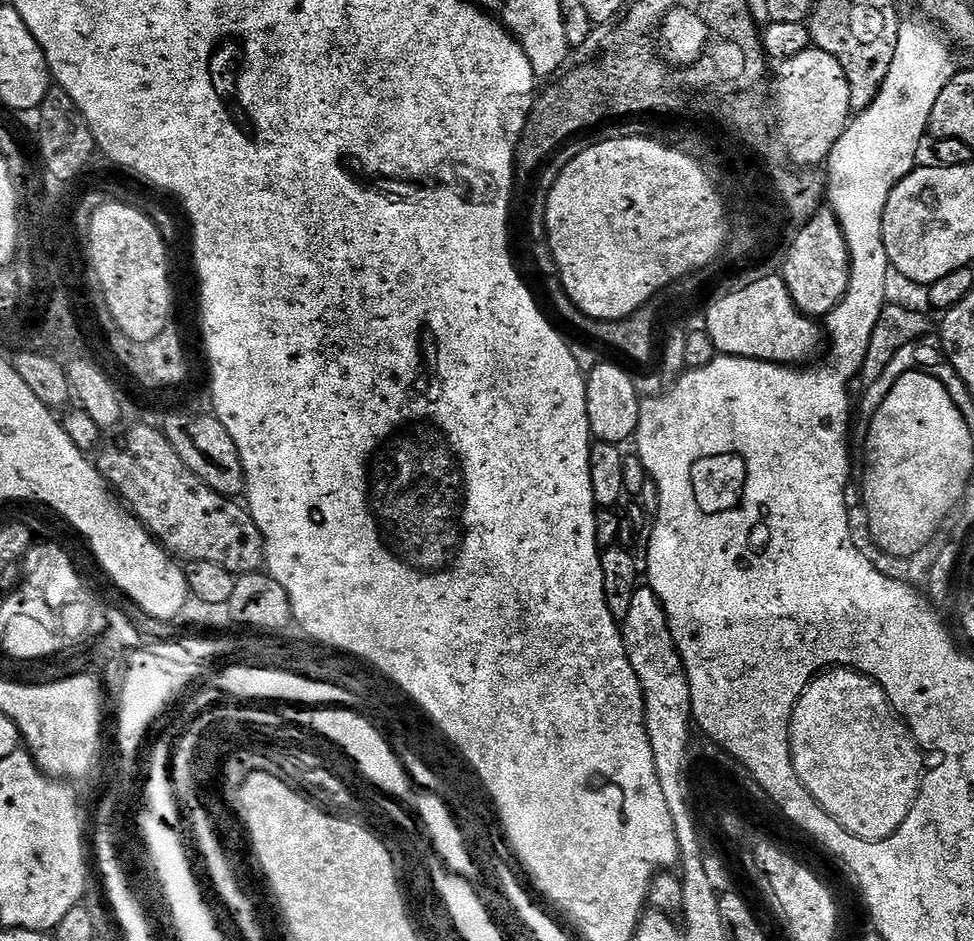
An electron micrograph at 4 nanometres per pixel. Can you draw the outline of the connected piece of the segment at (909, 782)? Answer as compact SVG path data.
M835 667L821 672L816 679L808 683L808 689L800 696L800 701L792 712L790 739L792 741L792 761L794 762L794 770L798 774L798 778L806 786L806 790L810 790L813 798L824 807L826 814L834 817L850 834L854 834L860 840L869 842L885 840L886 837L894 835L900 829L902 822L906 822L906 814L910 814L910 810L916 801L916 795L920 792L920 781L926 775L926 767L924 768L925 753L912 736L908 725L893 710L887 694L882 690L882 686L878 686L876 680L872 680L869 676L863 676L862 673L850 668Z

